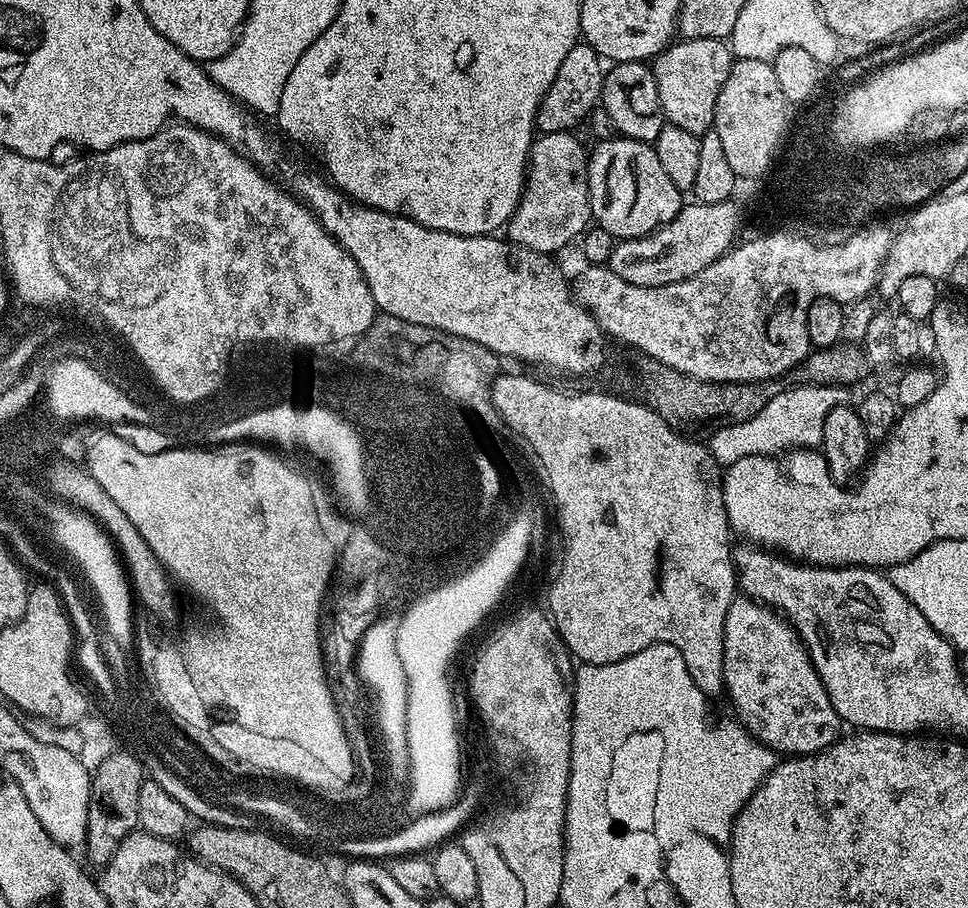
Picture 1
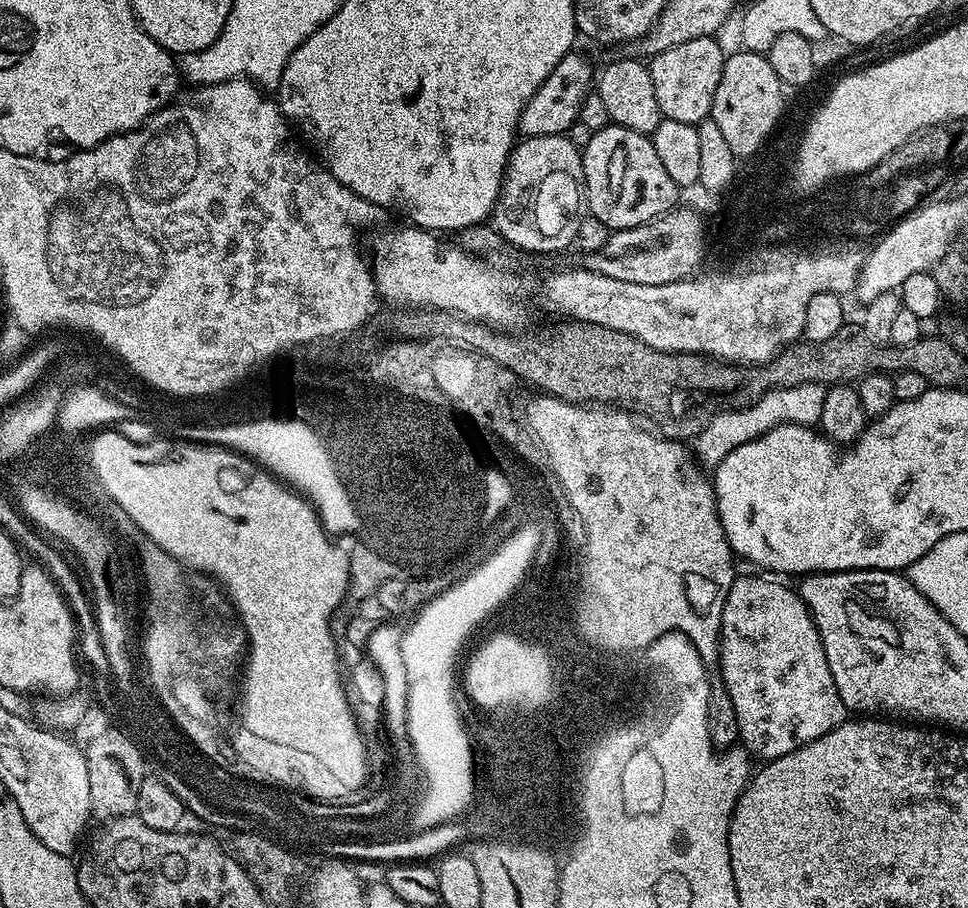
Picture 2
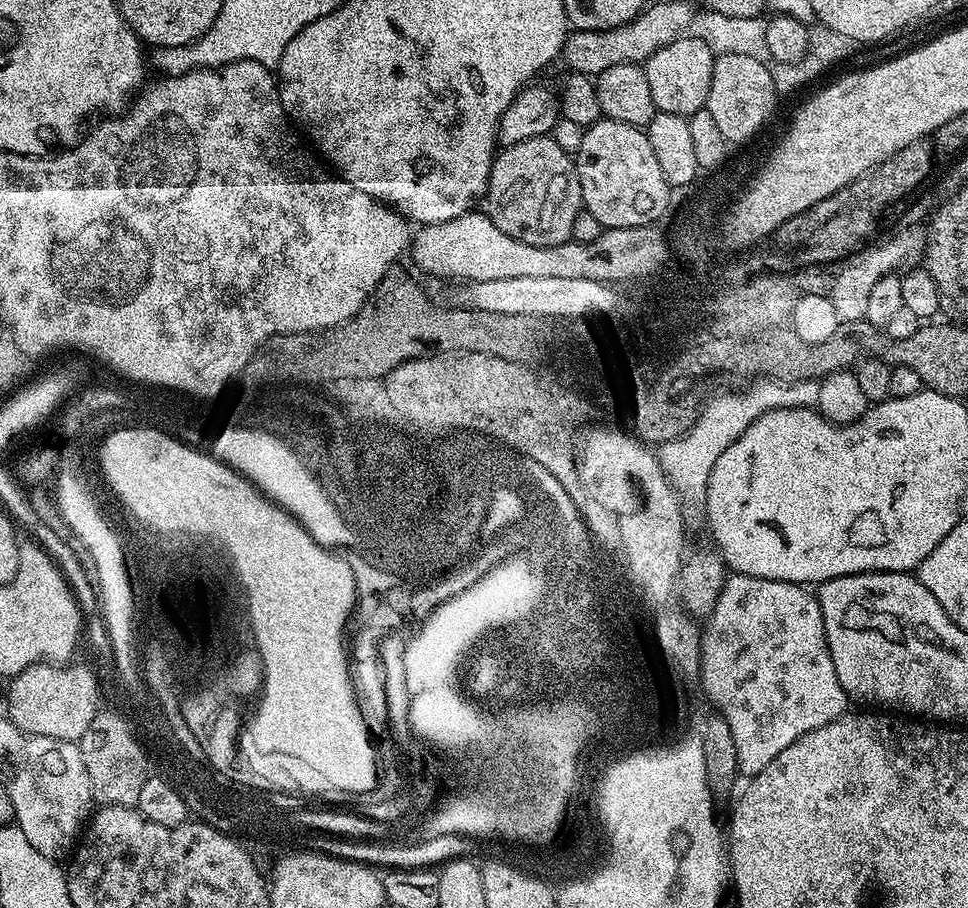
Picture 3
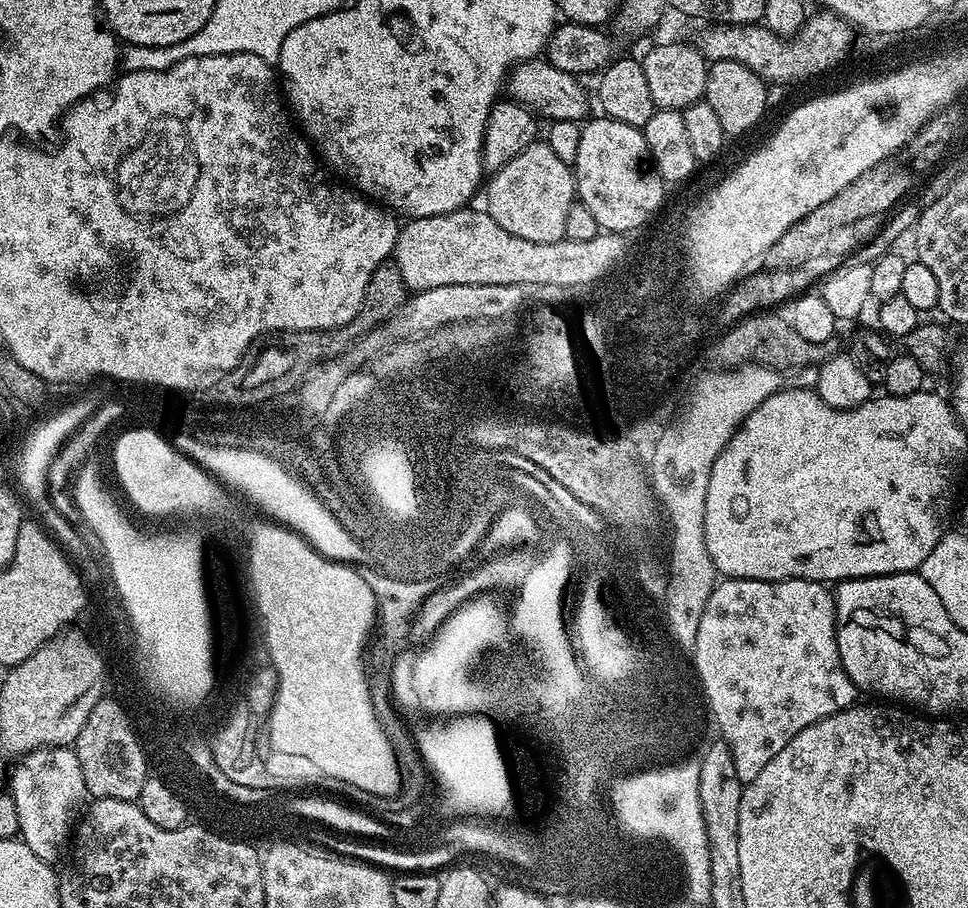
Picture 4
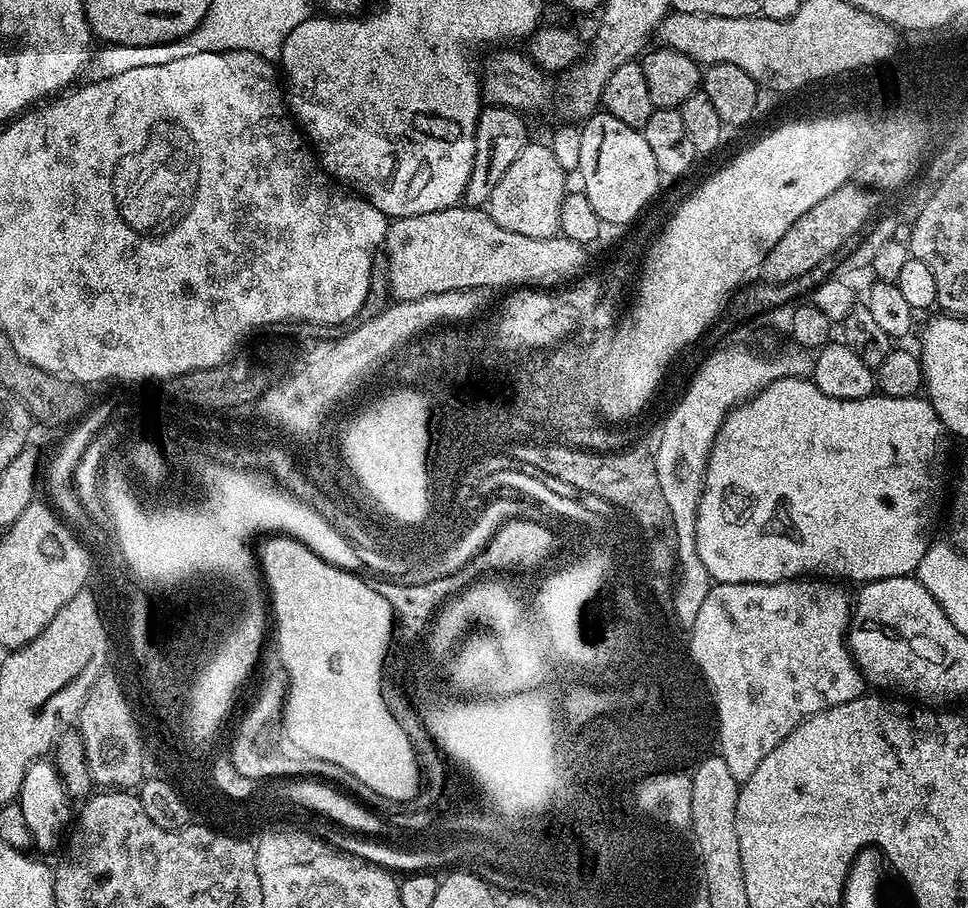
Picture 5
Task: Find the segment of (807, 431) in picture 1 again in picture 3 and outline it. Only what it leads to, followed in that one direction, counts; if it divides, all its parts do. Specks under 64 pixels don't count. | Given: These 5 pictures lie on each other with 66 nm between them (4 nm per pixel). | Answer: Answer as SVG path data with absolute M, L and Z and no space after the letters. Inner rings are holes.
M760 378L749 384L752 385L745 392L724 392L721 396L714 397L701 410L700 417L692 425L687 425L683 436L659 445L658 455L664 477L680 497L685 513L692 514L696 504L705 503L708 479L710 470L714 470L714 462L718 462L722 450L726 450L726 446L738 439L758 417L775 408L807 408L815 405L820 393L819 380L799 380L787 384L785 380Z

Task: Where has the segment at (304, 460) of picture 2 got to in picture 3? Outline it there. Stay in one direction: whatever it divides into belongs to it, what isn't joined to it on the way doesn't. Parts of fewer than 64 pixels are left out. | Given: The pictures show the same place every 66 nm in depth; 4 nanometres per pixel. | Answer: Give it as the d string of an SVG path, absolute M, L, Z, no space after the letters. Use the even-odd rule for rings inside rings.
M226 426L220 433L213 435L210 452L216 459L231 465L238 473L251 480L265 496L270 497L281 508L287 509L324 548L338 550L340 546L355 543L356 539L350 528L342 524L338 510L330 508L316 482L306 474L304 468L300 468L296 458L274 438L258 432L233 432Z

